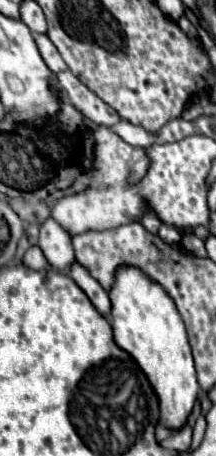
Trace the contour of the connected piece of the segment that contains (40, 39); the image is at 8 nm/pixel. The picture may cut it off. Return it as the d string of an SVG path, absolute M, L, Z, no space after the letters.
M33 35L35 37L35 43L37 43L37 47L39 47L39 53L41 53L41 57L43 57L43 61L49 65L49 69L53 69L53 71L65 71L67 69L67 65L65 65L65 61L61 59L61 55L57 53L57 49L55 49L55 45L49 41L49 37L47 35Z

